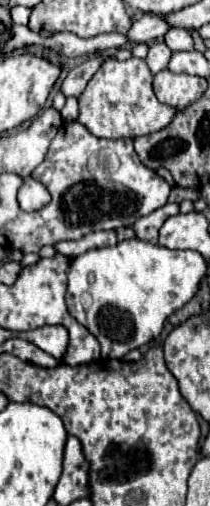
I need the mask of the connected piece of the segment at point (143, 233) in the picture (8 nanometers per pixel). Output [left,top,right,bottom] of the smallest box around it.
[133,203,179,243]

